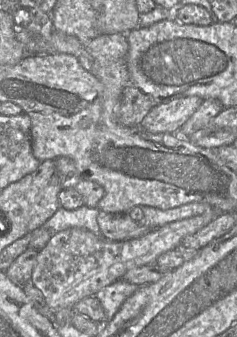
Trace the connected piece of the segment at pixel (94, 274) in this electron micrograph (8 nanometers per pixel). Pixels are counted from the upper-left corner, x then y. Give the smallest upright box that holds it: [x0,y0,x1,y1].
[30,210,217,314]

